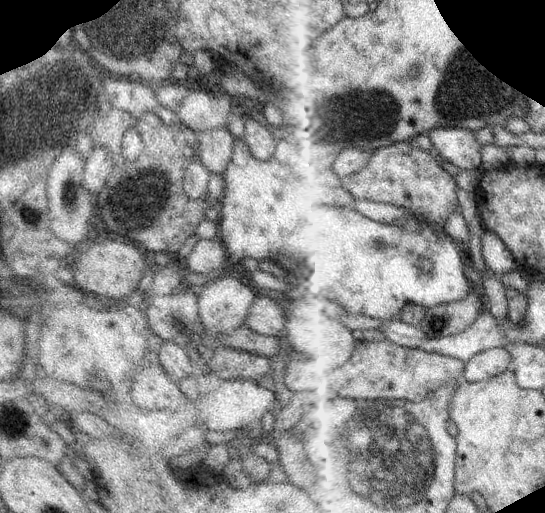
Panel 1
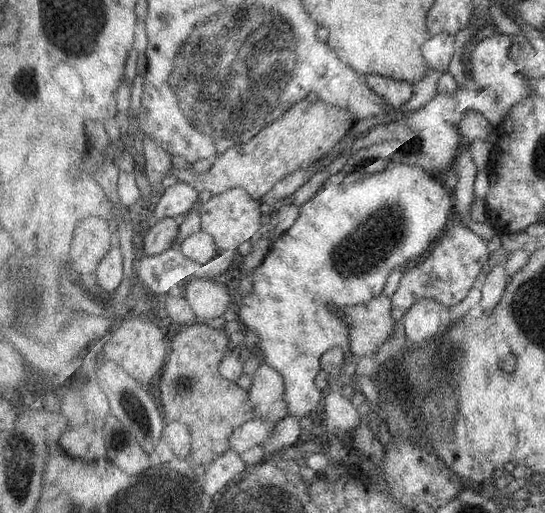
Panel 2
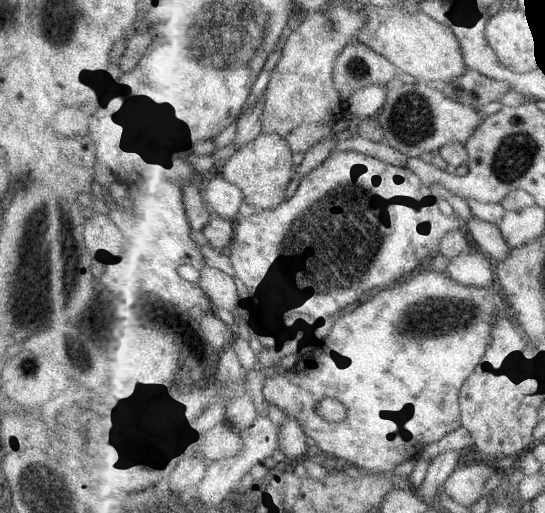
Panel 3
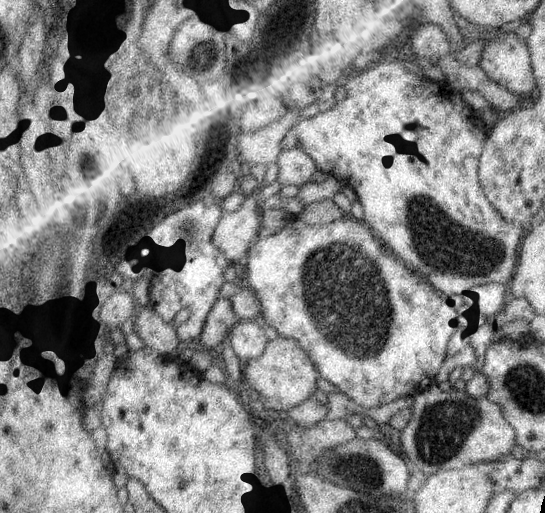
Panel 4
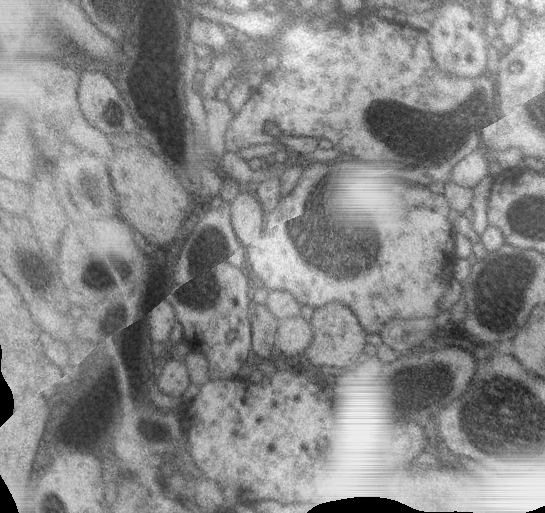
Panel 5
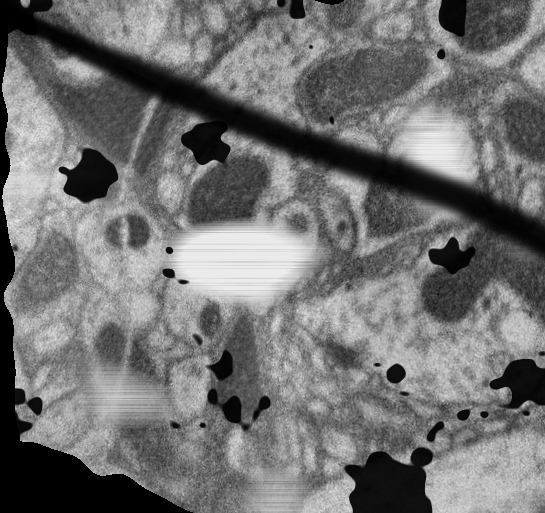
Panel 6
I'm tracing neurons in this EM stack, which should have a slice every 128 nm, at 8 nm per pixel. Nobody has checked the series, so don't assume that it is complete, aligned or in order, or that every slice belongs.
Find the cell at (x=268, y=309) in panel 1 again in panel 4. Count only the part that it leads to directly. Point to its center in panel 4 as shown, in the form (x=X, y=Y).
(x=250, y=341)

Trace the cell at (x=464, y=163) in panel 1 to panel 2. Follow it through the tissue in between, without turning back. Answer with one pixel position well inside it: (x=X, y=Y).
(x=494, y=289)

